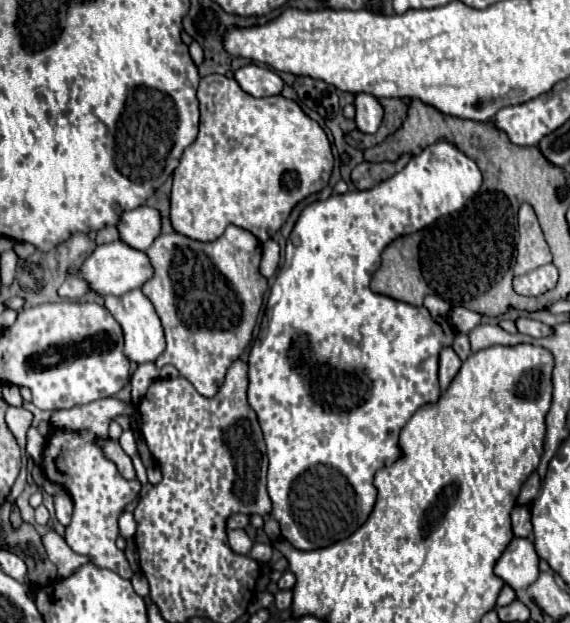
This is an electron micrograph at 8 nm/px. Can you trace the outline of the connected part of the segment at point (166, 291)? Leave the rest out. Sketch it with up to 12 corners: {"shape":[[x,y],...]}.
{"shape":[[237,226],[145,252],[165,352],[203,396],[249,346],[267,280]]}

